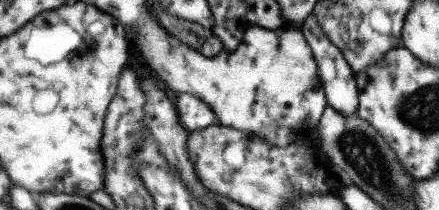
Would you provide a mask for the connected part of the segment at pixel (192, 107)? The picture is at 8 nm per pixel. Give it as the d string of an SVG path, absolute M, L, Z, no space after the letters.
M179 93L175 100L178 121L187 131L199 131L206 126L216 124L216 116L211 109L200 98L196 96Z

